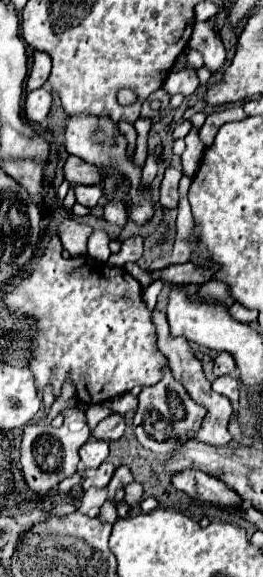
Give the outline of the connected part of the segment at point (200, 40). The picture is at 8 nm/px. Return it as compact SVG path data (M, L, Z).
M213 22L195 24L191 40L189 40L189 48L195 48L203 54L205 66L211 72L219 70L225 62L225 48L223 48L223 42L219 38L219 30L215 28Z

